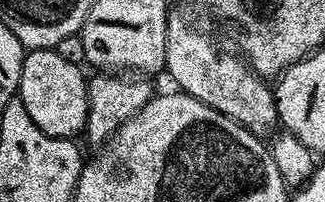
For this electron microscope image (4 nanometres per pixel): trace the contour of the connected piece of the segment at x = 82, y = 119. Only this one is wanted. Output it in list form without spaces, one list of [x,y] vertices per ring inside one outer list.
[[[57,48],[32,49],[22,58],[17,100],[24,103],[32,123],[44,131],[44,135],[74,139],[85,130],[88,117],[88,84],[83,66],[68,63],[59,55]]]

